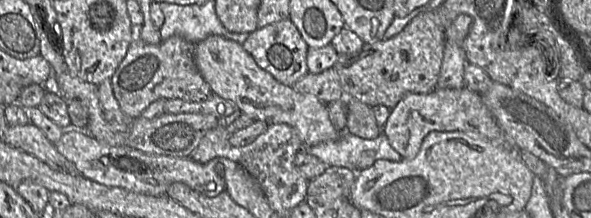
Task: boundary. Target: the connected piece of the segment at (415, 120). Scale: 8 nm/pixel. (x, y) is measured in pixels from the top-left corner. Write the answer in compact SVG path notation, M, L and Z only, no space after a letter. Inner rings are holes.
M465 86L437 87L428 93L405 95L391 110L387 122L381 129L402 159L413 159L418 154L424 138L433 131L461 131L477 134L494 144L507 144L501 127L483 102L482 95Z

